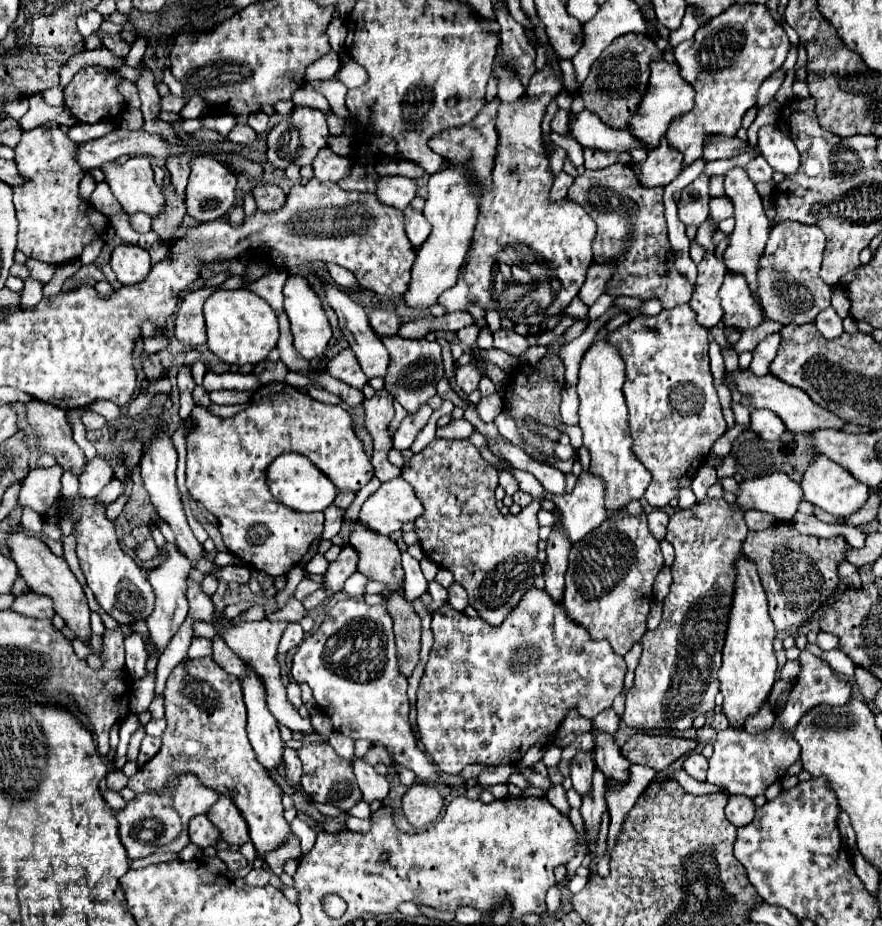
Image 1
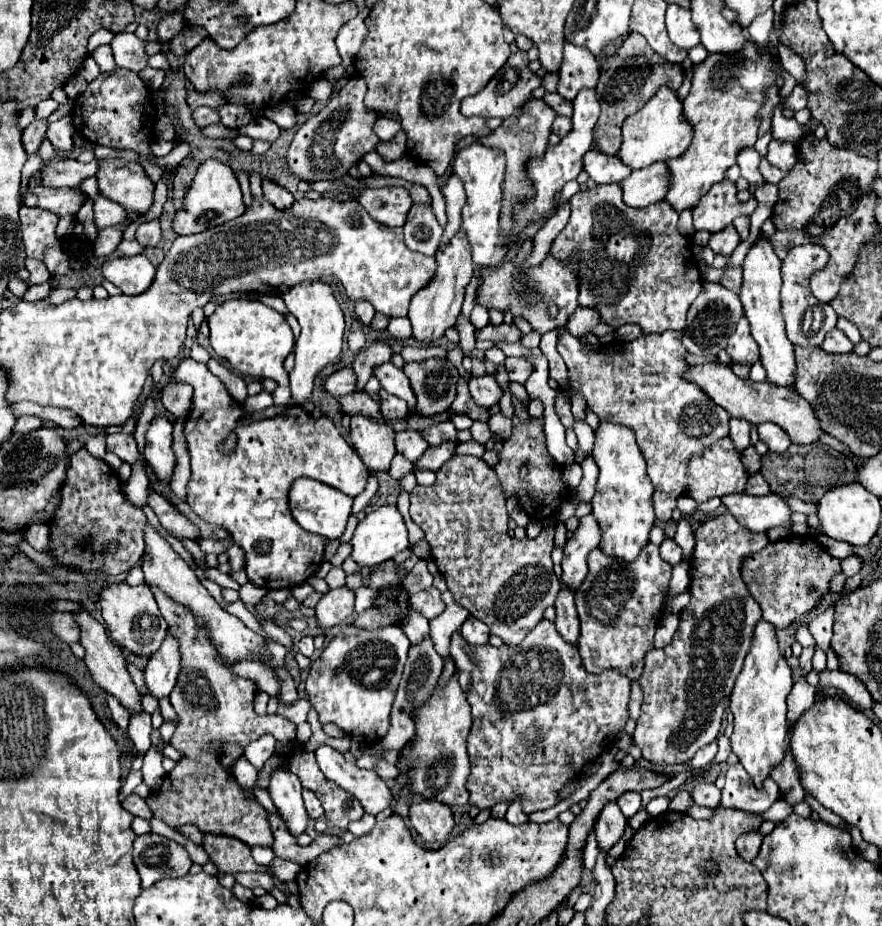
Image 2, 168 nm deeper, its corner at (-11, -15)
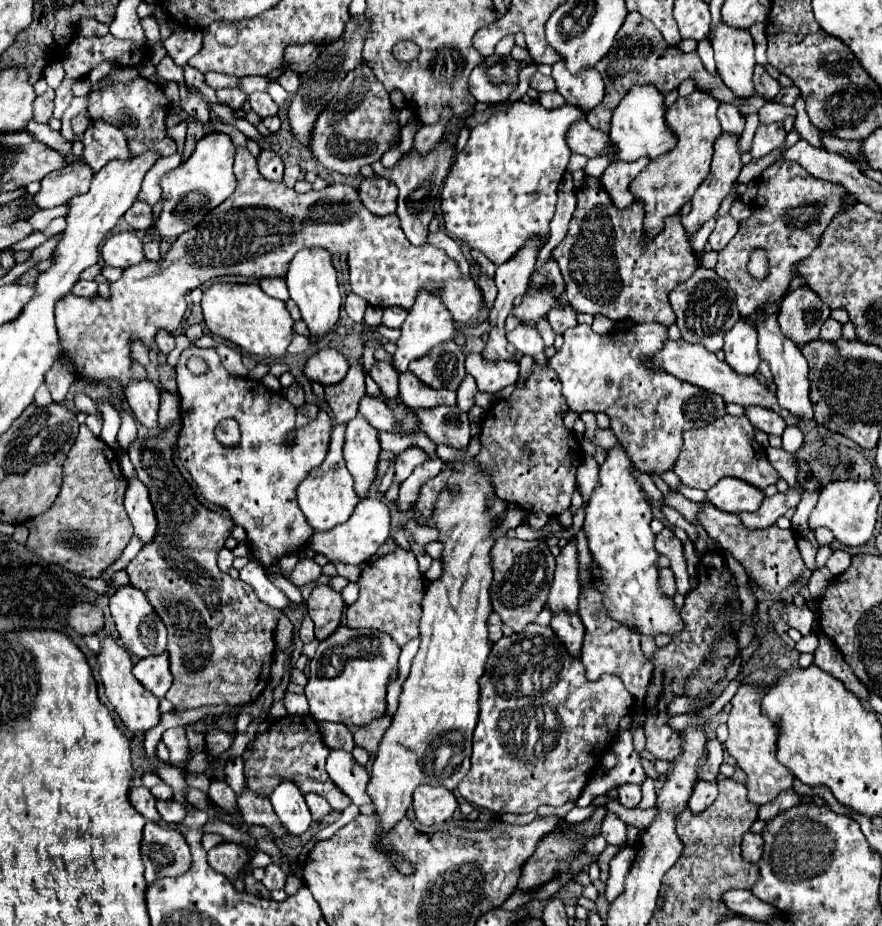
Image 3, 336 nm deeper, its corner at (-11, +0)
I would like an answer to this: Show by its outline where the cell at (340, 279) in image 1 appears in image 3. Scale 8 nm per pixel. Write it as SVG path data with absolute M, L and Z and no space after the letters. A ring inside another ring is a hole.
M348 294L348 298L346 298L346 304L344 304L344 308L346 308L348 316L350 316L354 322L362 322L366 306L368 306L368 302L366 302L364 298L356 296L356 294Z

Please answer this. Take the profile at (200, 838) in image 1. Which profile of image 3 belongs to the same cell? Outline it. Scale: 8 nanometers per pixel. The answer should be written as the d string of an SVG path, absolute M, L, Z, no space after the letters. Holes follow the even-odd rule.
M158 800L156 808L158 808L160 816L162 816L164 820L168 820L168 822L182 822L184 816L186 816L186 810L184 810L182 804L178 804L176 800L168 800L168 802Z

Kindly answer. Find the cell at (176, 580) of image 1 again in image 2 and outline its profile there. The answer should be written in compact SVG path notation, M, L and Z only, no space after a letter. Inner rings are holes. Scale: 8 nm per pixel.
M166 635L162 647L150 657L144 667L144 683L152 697L162 699L168 697L176 685L176 677L180 673L180 651L178 641L172 635Z

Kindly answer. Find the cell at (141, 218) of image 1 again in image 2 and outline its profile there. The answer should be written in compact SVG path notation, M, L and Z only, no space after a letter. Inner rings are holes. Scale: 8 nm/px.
M142 221L136 229L136 241L144 247L156 247L160 241L160 221Z

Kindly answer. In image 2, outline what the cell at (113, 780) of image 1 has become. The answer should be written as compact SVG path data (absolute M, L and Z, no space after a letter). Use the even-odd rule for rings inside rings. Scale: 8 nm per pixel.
M136 793L128 795L124 801L122 801L122 807L126 811L130 811L134 817L142 817L142 819L150 819L150 807L146 807L146 801L142 797L138 797Z

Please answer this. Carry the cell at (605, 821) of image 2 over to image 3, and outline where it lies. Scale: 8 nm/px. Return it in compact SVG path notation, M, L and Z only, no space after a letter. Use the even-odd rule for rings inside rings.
M608 812L602 820L602 832L600 832L608 844L622 844L626 840L626 824L614 814Z

